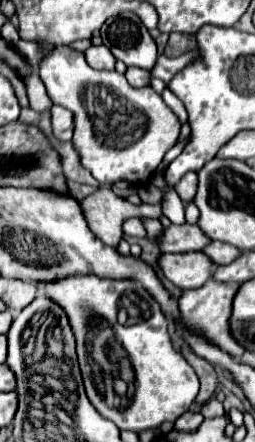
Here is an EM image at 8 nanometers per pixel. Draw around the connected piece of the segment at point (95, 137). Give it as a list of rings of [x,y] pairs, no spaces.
[[[37,42],[47,48],[37,74],[51,102],[61,104],[75,116],[73,144],[81,156],[81,164],[101,186],[115,184],[117,180],[129,180],[137,188],[149,184],[165,152],[179,138],[181,124],[171,108],[151,86],[133,88],[117,70],[93,70],[85,62],[85,54],[71,46]]]

